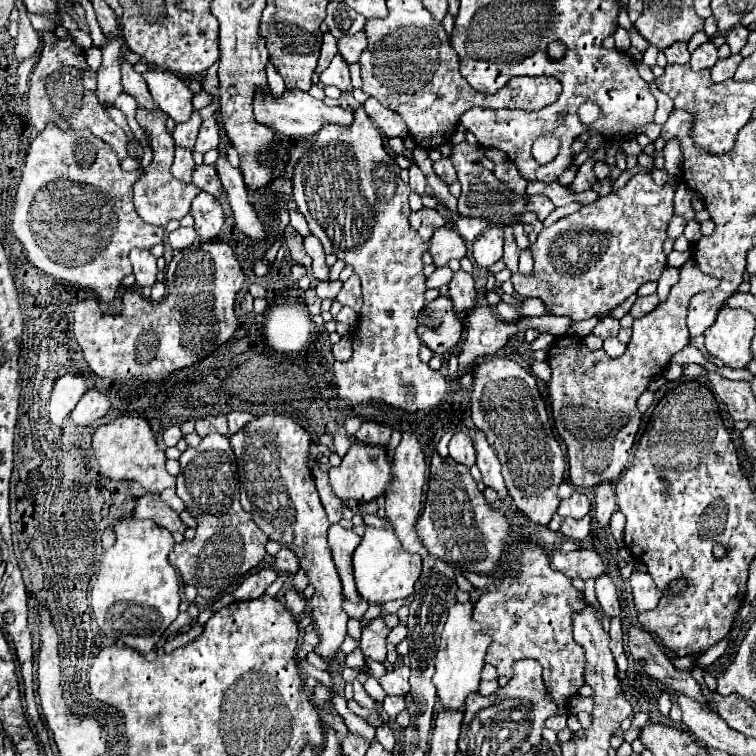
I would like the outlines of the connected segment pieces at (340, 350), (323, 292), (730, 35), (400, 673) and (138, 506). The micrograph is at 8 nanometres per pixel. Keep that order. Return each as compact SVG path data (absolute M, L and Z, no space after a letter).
M342 336L340 341L332 346L332 353L338 361L348 361L353 353L351 337Z
M339 280L337 282L319 282L317 288L315 288L315 292L317 292L317 296L321 300L325 300L325 298L335 300L337 294L339 294L339 290L341 290L341 282Z
M735 26L733 30L729 30L727 32L727 44L729 44L731 52L739 52L745 46L747 36L749 36L749 28L745 28L745 26Z
M401 664L393 668L391 672L379 678L379 684L387 694L395 694L395 696L407 694L409 692L409 666Z
M143 494L135 500L133 518L137 520L153 520L157 526L169 530L169 532L185 532L187 526L181 522L179 514L167 506L159 494Z

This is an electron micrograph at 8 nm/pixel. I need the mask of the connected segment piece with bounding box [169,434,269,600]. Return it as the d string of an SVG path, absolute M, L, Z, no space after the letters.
M205 436L197 448L187 448L179 462L181 474L177 476L177 496L197 518L199 526L193 540L173 546L169 562L177 568L185 584L193 584L203 598L213 600L265 558L265 544L269 538L255 526L255 522L251 522L251 514L239 504L237 462L227 436Z

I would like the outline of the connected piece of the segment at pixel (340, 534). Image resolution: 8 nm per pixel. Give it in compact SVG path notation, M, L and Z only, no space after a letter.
M333 524L329 528L329 536L327 536L327 542L329 542L329 548L331 548L331 556L333 556L333 562L339 570L339 576L341 576L341 582L343 582L343 594L349 598L349 600L361 600L359 594L357 594L357 588L355 588L355 580L353 580L353 566L351 566L351 556L355 552L355 548L359 546L361 538L353 532L353 530L345 530L341 528L339 524Z

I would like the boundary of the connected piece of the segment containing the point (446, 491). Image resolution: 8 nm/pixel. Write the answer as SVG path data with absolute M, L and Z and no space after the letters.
M433 452L431 458L431 480L425 510L417 520L415 530L429 554L461 572L491 574L503 552L513 544L509 540L511 528L507 518L485 502L485 496L469 474L469 468L453 462L451 458L441 458L437 452Z

